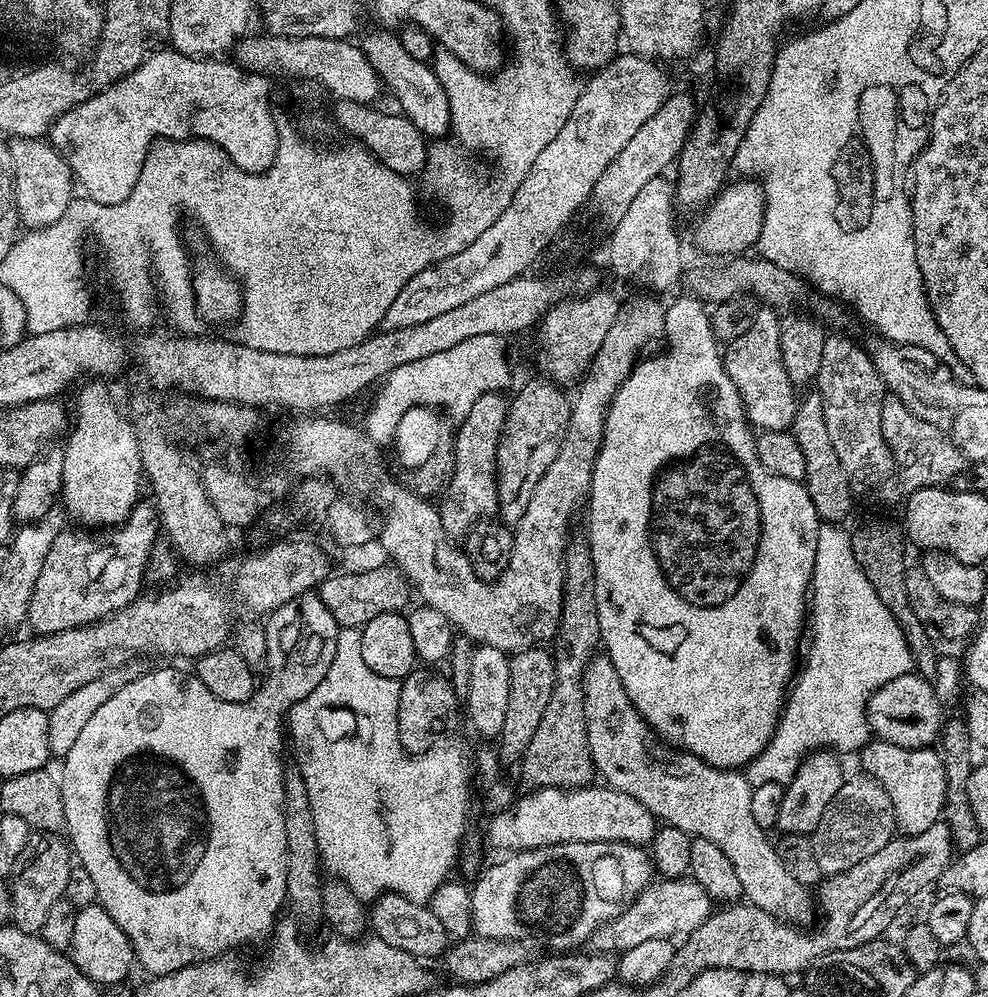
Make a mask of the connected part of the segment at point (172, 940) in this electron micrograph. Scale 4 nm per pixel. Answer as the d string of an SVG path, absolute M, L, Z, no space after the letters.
M160 668L157 672L152 670L145 671L143 676L139 676L134 682L130 682L126 686L122 686L122 690L118 690L118 694L114 694L114 698L110 698L102 705L92 717L90 722L86 722L86 727L82 729L82 734L78 734L78 738L74 741L74 746L70 746L70 750L62 758L64 764L64 773L59 773L58 779L60 789L62 790L62 806L66 810L66 836L70 841L70 847L74 853L75 859L78 861L79 867L85 868L90 873L90 878L94 881L94 887L97 888L96 895L98 903L104 907L106 914L110 914L110 918L114 918L114 922L118 922L118 926L122 929L122 934L126 934L126 938L130 938L130 946L132 954L137 965L140 964L153 977L168 976L172 972L182 970L191 964L197 964L200 960L211 960L217 956L223 956L231 953L232 948L236 948L239 944L248 944L251 940L256 940L259 936L267 937L272 929L276 926L276 921L281 915L280 907L285 907L288 899L288 891L286 890L286 822L284 821L284 769L286 761L284 761L284 748L286 752L286 720L283 715L280 716L276 712L264 712L268 708L268 704L264 700L257 699L255 702L247 704L239 704L238 702L222 702L222 698L214 698L214 694L210 694L210 690L206 690L206 686L202 686L202 682L195 676L184 672L179 672L176 668Z

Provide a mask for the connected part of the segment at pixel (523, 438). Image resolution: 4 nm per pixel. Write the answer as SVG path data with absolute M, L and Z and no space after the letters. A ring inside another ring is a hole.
M547 378L539 379L522 385L520 393L511 397L502 438L498 442L498 516L509 526L517 524L522 514L526 514L526 506L530 506L530 498L534 498L534 490L538 490L542 474L546 474L546 470L550 470L550 462L558 458L572 413L569 393L564 393L567 391L561 385Z

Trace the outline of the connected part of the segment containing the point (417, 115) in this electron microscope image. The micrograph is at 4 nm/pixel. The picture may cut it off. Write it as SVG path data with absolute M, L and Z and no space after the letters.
M379 26L373 27L373 32L368 32L364 36L364 40L359 41L360 49L366 54L366 58L370 62L370 66L374 66L374 70L380 75L381 81L390 91L396 95L396 100L400 103L399 111L406 119L414 124L428 138L444 138L449 135L452 123L450 122L450 106L446 98L446 90L442 90L442 82L438 82L435 71L428 64L418 62L418 58L405 50L400 41L400 36L395 31Z

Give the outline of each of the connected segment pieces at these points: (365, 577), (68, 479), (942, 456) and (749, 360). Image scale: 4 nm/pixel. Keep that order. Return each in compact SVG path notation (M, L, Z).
M383 562L377 568L368 568L365 572L340 572L330 574L318 585L318 595L330 610L334 622L341 628L363 628L370 618L378 614L400 612L410 596L408 577L391 562Z
M88 383L92 384L76 396L74 427L67 433L68 445L62 448L62 508L85 529L108 530L123 524L141 499L144 467L131 419L125 413L123 416L108 397L108 388L104 385L107 383Z
M888 394L884 397L881 408L881 428L884 438L893 454L895 479L905 493L916 492L919 488L938 488L953 483L956 475L966 468L964 455L954 446L951 438L938 426L930 426L930 422L922 422L918 414L906 410L906 406L896 396Z
M771 306L757 307L754 322L739 338L727 341L723 349L724 369L730 374L730 382L738 390L744 403L744 412L753 429L769 432L787 432L794 422L798 403L798 388L790 382L786 366L782 362L782 346L778 342L780 316Z

